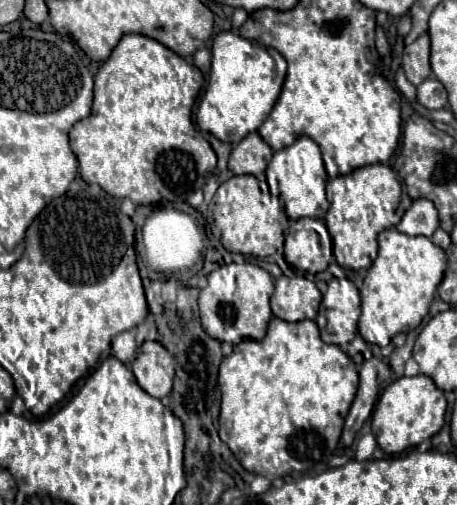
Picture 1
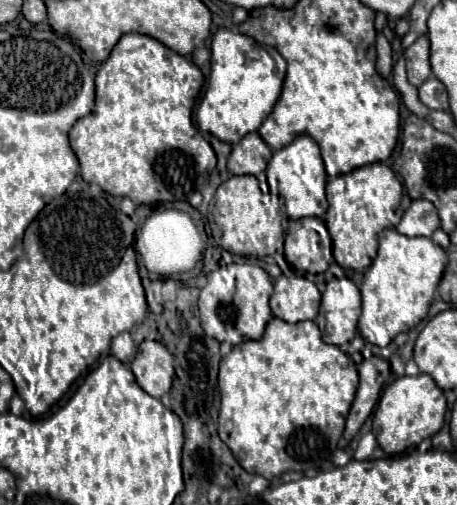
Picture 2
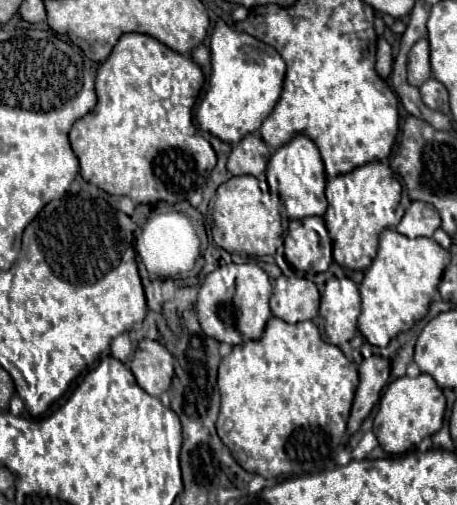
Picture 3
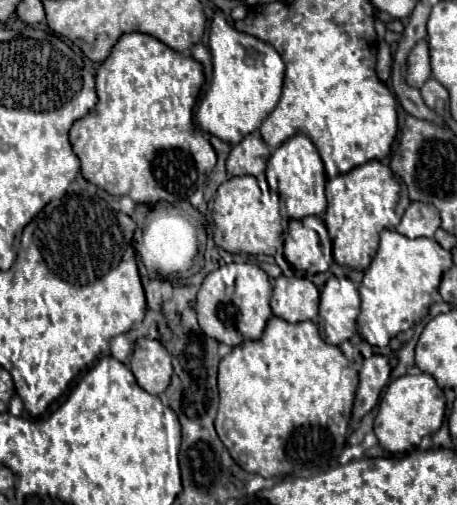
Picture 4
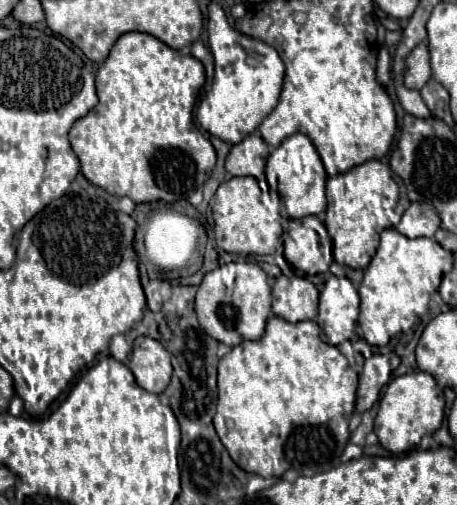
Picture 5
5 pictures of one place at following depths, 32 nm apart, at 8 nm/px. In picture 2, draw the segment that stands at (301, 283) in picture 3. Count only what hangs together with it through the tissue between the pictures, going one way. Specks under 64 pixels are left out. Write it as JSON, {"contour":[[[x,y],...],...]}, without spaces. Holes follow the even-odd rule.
{"contour":[[[280,276],[274,282],[274,294],[270,298],[272,314],[284,322],[302,322],[312,320],[318,314],[320,292],[314,282],[294,276]]]}

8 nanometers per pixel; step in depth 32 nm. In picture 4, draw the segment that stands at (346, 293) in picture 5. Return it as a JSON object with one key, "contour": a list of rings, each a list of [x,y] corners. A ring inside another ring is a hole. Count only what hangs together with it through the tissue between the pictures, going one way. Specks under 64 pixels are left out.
{"contour":[[[332,276],[320,296],[320,326],[328,344],[342,344],[356,332],[360,296],[352,280]]]}

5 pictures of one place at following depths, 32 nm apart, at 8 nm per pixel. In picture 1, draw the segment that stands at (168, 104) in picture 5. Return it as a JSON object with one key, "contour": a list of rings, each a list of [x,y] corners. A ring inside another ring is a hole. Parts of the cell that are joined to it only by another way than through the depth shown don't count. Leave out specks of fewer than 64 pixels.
{"contour":[[[142,34],[122,36],[108,62],[104,62],[96,74],[92,114],[78,120],[70,130],[70,146],[78,158],[84,182],[100,184],[110,196],[130,198],[134,204],[152,204],[158,200],[172,202],[200,190],[208,174],[216,168],[212,146],[192,124],[192,108],[202,82],[202,72],[194,64],[176,56],[176,52],[164,48],[158,40]]]}

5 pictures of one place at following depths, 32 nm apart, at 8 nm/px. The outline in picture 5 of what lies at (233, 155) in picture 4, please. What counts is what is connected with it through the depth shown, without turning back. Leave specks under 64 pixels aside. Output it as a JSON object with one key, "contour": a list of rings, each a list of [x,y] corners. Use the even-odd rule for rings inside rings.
{"contour":[[[252,132],[240,144],[230,148],[225,160],[225,180],[235,176],[254,176],[256,180],[264,182],[264,164],[268,154],[268,144],[258,132]]]}

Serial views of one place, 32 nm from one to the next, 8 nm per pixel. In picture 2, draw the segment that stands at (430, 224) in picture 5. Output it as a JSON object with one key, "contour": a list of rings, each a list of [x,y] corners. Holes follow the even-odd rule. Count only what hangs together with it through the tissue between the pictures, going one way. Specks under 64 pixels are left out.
{"contour":[[[414,200],[412,206],[410,206],[410,208],[406,210],[406,214],[402,216],[400,228],[396,226],[396,230],[400,230],[400,234],[404,234],[404,236],[414,238],[414,236],[432,236],[432,232],[434,232],[438,226],[440,226],[440,218],[438,218],[438,212],[436,212],[434,204],[428,202],[428,200]]]}

